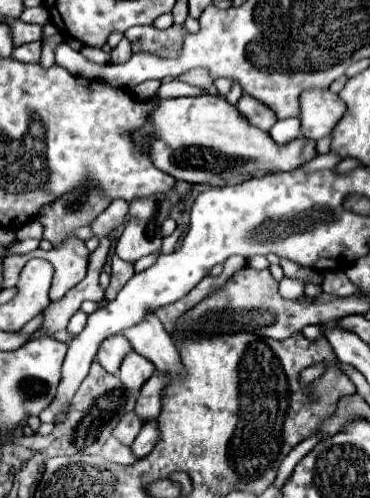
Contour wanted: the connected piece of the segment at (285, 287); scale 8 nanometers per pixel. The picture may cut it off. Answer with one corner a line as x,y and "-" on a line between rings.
283,279
279,283
279,293
285,297
285,299
299,299
303,297
303,283
297,281
297,279

